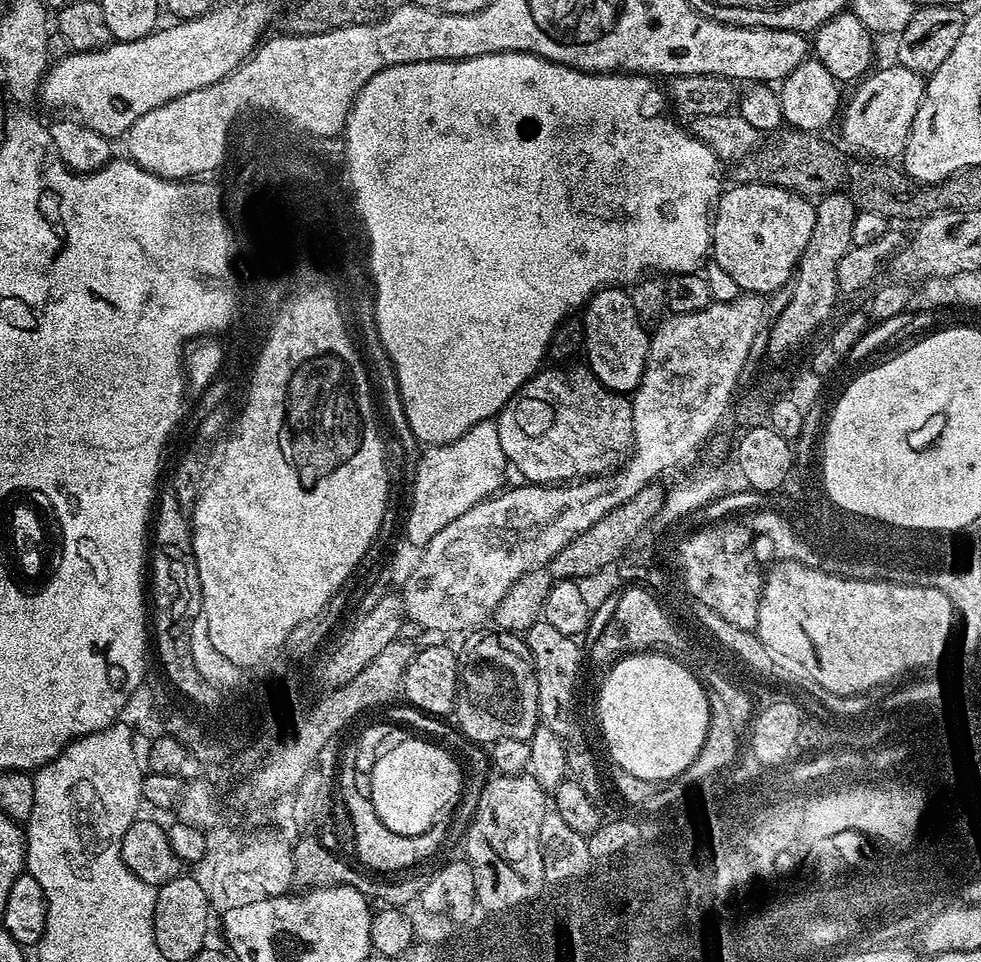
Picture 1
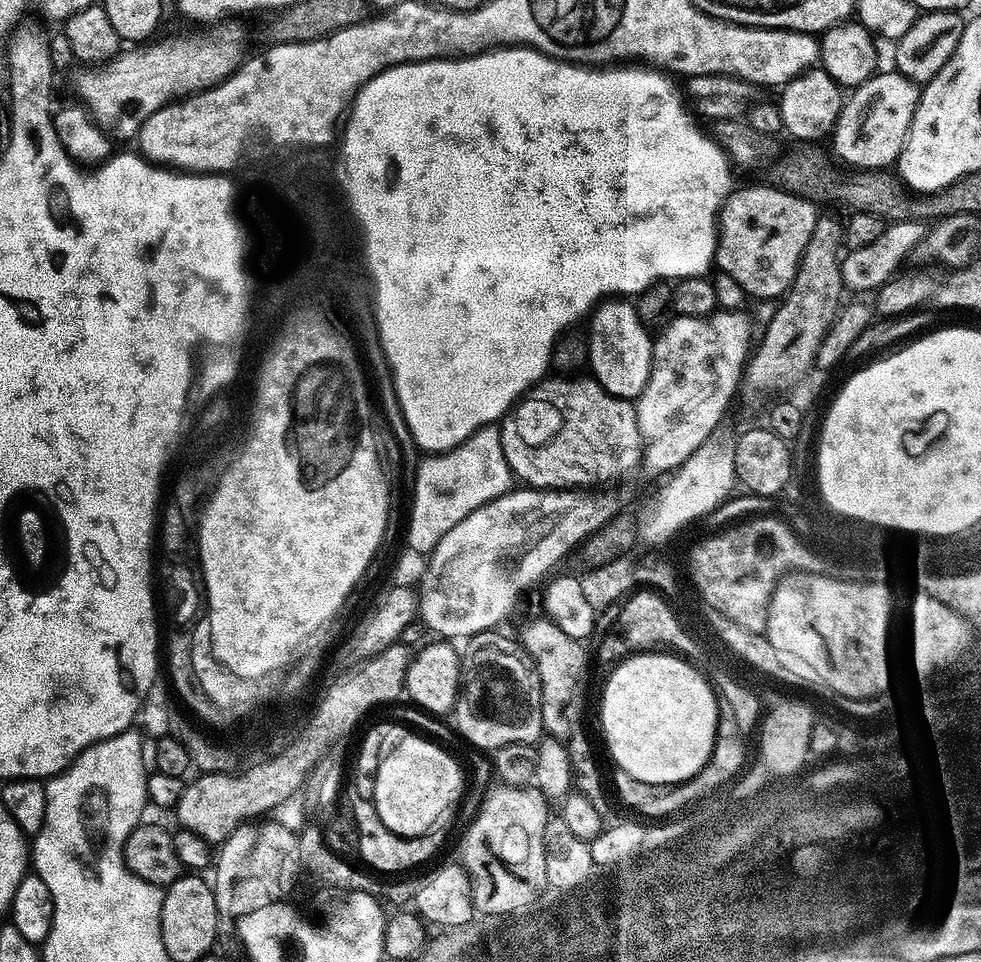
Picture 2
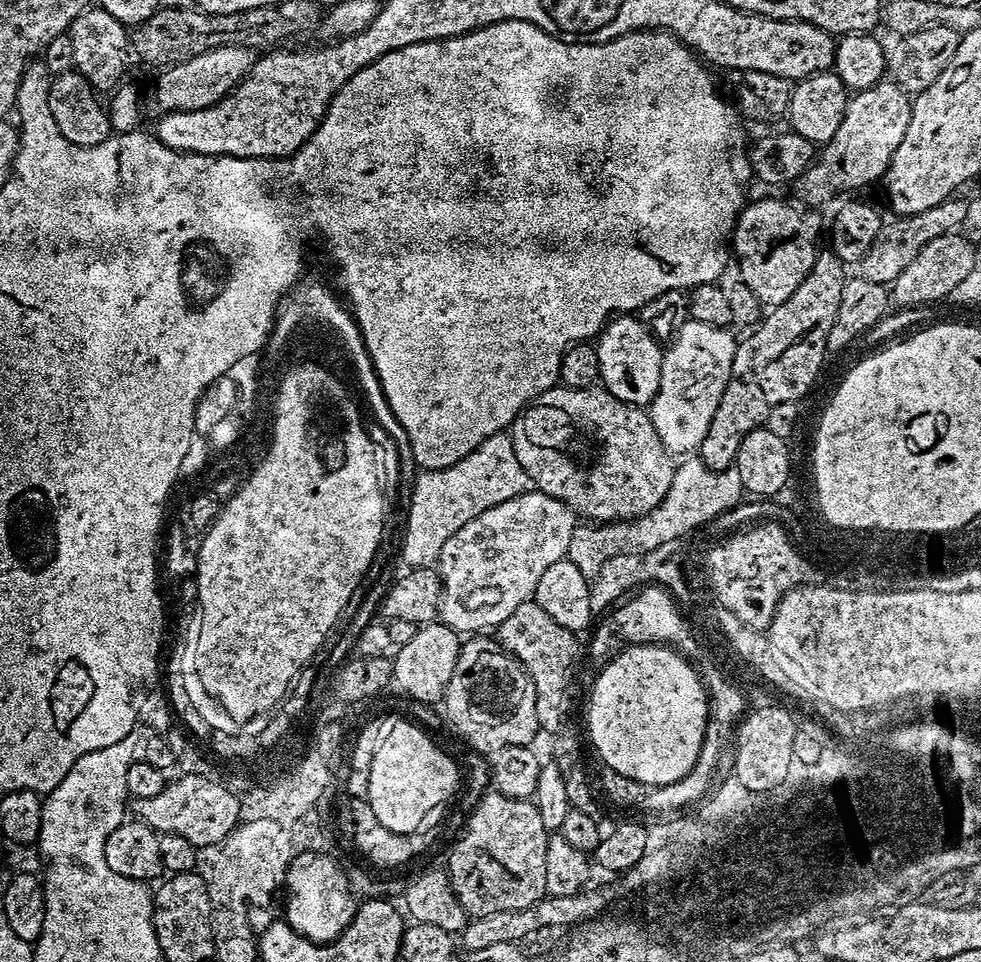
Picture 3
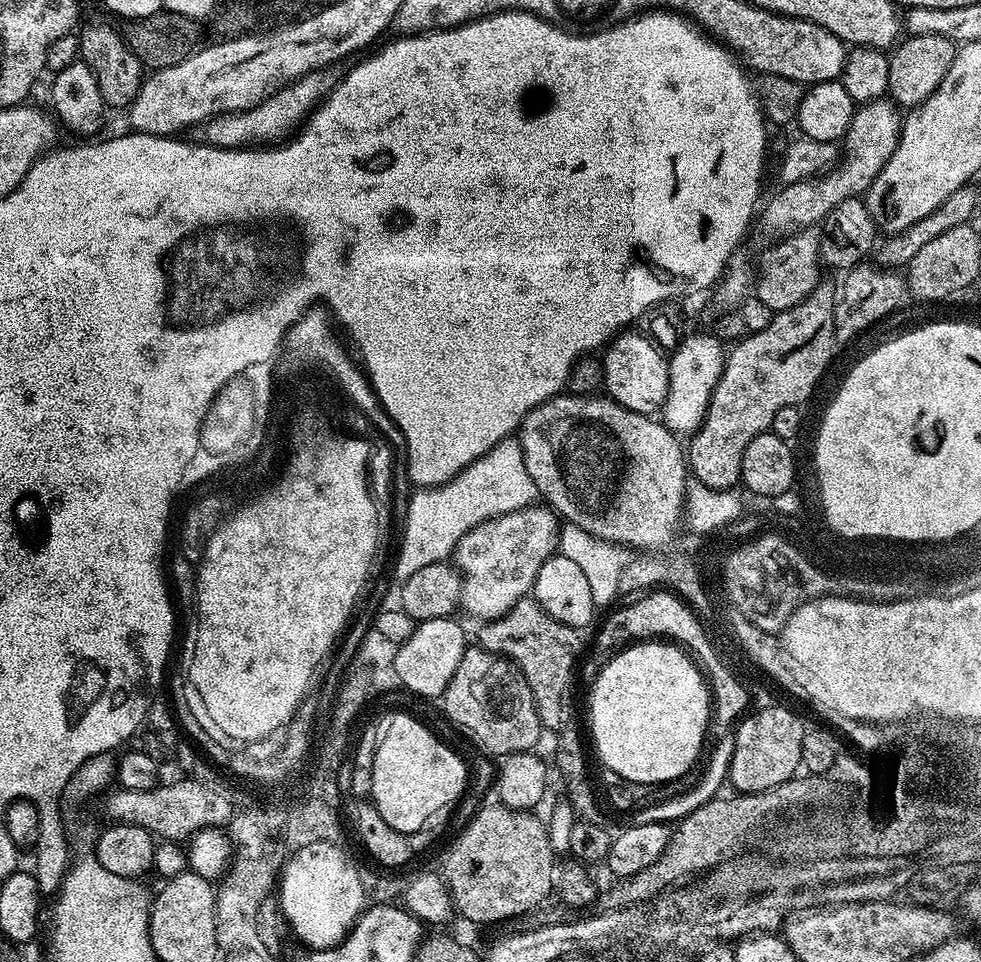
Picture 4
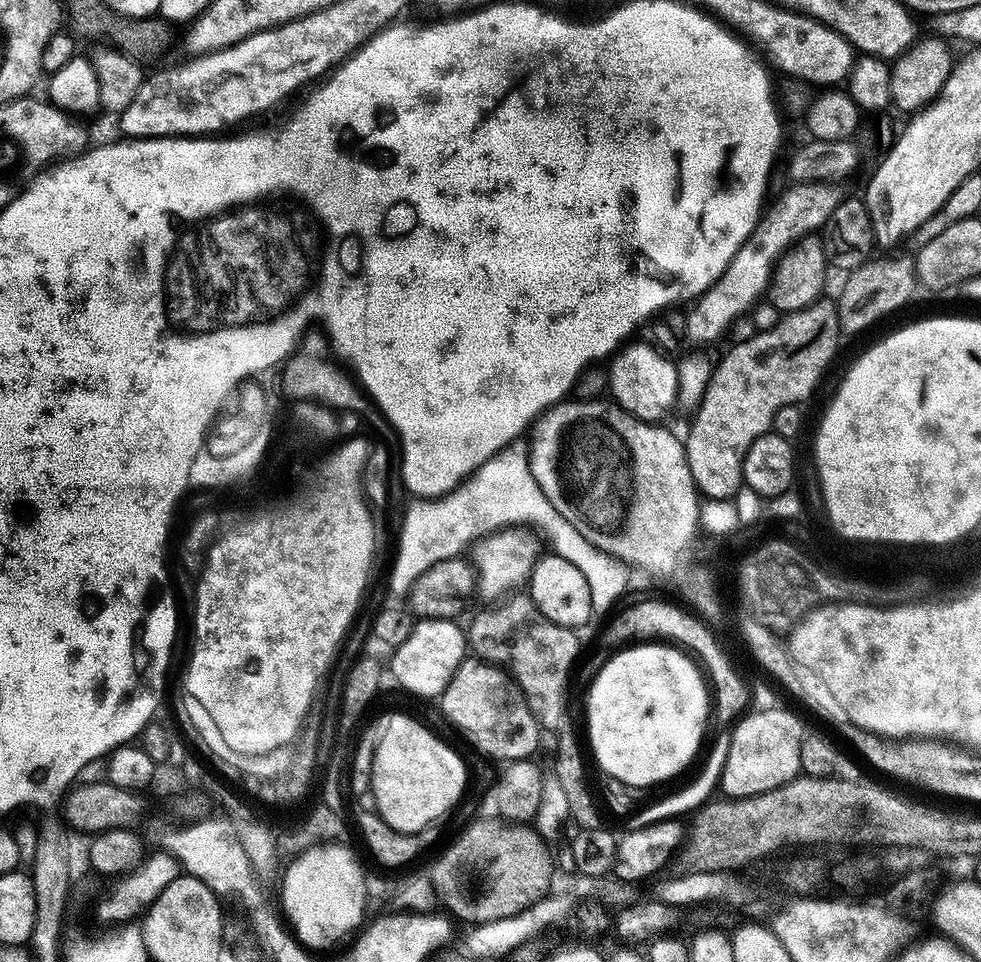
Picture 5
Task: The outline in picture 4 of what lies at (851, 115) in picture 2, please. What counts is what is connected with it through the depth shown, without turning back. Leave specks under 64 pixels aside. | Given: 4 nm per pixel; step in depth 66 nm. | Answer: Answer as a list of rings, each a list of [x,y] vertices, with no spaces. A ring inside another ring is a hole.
[[[891,99],[871,100],[857,107],[847,134],[842,141],[842,159],[823,175],[811,176],[806,180],[783,185],[768,200],[758,216],[760,232],[768,242],[783,238],[801,228],[811,228],[825,221],[840,202],[863,197],[878,174],[890,162],[890,154],[900,141],[902,112]]]

